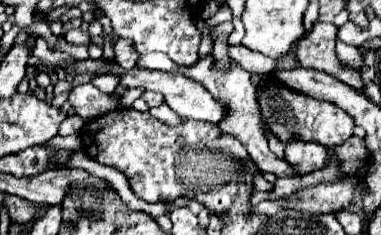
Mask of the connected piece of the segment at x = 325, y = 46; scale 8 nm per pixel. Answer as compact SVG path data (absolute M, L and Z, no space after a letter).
M316 22L314 28L306 36L302 36L296 44L298 62L302 68L314 68L326 72L330 76L336 76L356 92L364 92L364 80L360 70L342 64L336 56L334 48L336 32L338 28L334 24Z

